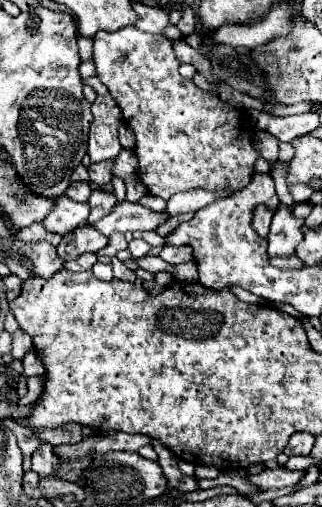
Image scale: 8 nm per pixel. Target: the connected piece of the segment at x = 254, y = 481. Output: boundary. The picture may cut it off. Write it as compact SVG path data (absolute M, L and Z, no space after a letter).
M276 468L276 470L264 470L256 476L248 476L250 484L258 490L272 490L272 488L286 488L298 484L298 480L304 476L304 472L292 472L288 468Z

